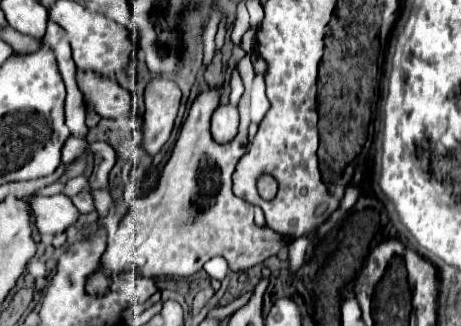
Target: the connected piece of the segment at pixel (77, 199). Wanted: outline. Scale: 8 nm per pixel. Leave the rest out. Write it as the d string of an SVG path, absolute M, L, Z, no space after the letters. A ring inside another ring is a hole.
M80 192L80 194L76 194L76 196L72 198L72 202L74 202L74 206L76 206L82 214L94 210L94 202L92 202L92 194L90 194L90 192Z

